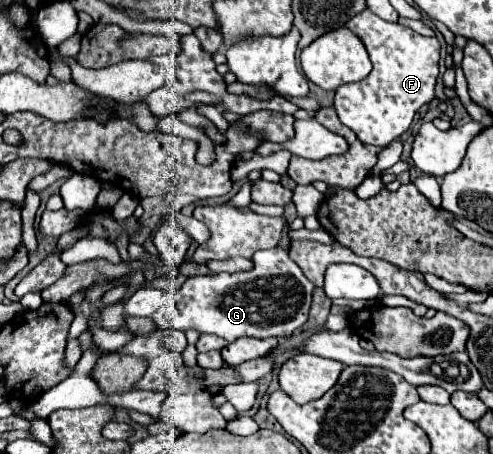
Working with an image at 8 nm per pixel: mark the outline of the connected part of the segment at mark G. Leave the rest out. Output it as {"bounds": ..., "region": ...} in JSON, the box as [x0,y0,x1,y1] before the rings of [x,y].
{"bounds":[158,247,314,343],"region":[[[274,247],[266,251],[254,253],[254,269],[246,273],[216,273],[206,277],[188,277],[186,283],[176,291],[176,315],[162,317],[158,321],[160,329],[176,327],[180,331],[198,329],[200,333],[212,333],[228,343],[240,339],[240,337],[290,337],[296,329],[300,329],[308,321],[308,311],[312,303],[312,291],[314,285],[304,277],[302,269],[296,265],[294,259],[290,259],[288,249]]]}

